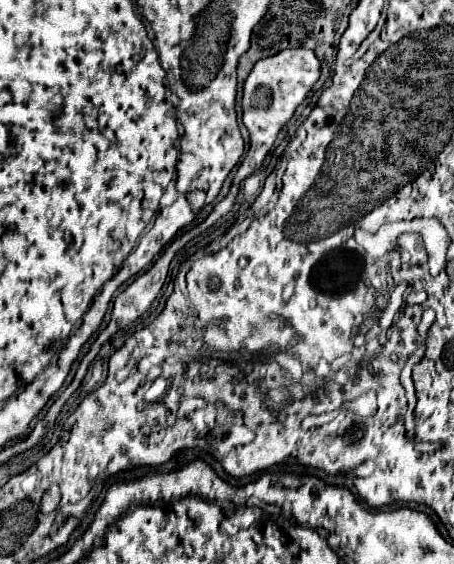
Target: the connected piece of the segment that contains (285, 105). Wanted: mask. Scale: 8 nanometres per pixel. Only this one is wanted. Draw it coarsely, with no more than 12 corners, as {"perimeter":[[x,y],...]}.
{"perimeter":[[309,49],[253,65],[243,83],[245,161],[259,167],[319,79]]}

